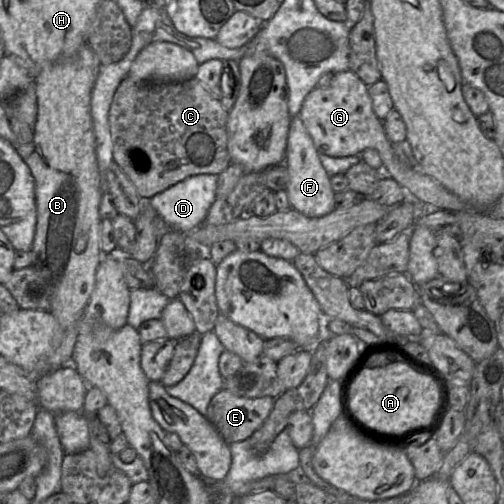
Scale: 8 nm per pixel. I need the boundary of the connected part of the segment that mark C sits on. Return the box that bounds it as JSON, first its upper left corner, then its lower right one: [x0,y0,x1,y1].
[108,76,231,200]

